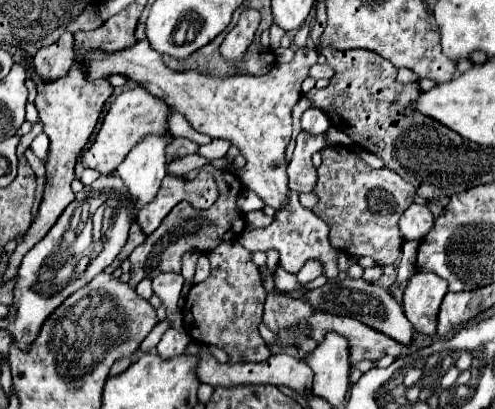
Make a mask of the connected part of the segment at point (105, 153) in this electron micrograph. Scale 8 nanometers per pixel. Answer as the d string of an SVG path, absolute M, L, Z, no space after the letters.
M133 87L123 91L119 97L113 99L113 103L109 105L107 115L103 117L101 129L93 141L93 145L81 155L81 165L99 171L101 175L113 173L119 165L121 159L125 159L125 155L149 133L161 133L167 131L167 113L169 109L155 99L153 95L149 95L145 89L141 87Z

